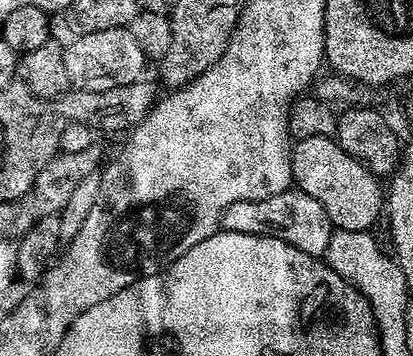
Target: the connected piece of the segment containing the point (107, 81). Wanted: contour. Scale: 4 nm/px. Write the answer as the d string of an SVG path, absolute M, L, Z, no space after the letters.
M111 27L111 31L93 31L91 35L73 37L70 45L64 46L63 64L67 67L67 79L70 86L83 91L111 91L111 87L123 87L127 83L135 83L142 80L141 73L147 66L147 58L135 43L135 35L131 35L128 27Z

